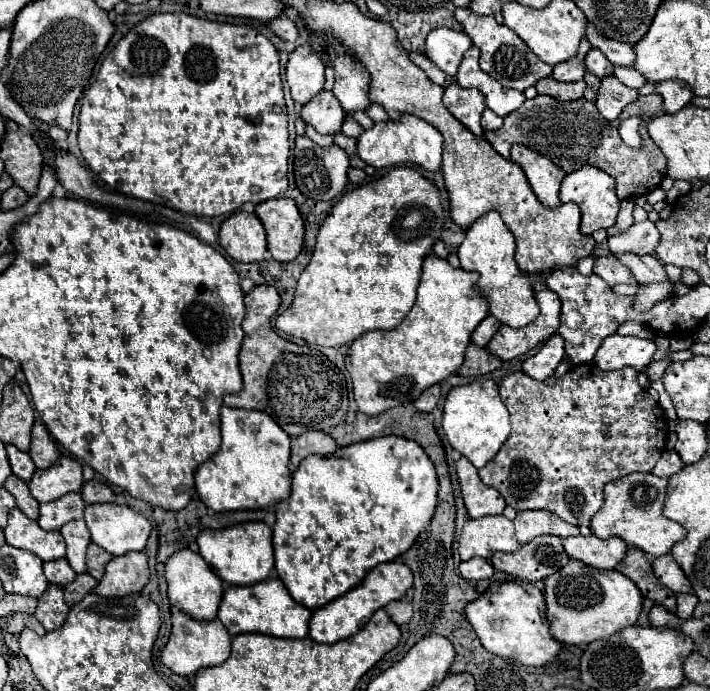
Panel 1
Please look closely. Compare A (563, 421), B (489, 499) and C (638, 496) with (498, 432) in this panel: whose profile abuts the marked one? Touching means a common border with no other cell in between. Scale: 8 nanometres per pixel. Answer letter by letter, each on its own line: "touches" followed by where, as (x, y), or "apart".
A: touches (510, 427)
B: touches (470, 461)
C: apart

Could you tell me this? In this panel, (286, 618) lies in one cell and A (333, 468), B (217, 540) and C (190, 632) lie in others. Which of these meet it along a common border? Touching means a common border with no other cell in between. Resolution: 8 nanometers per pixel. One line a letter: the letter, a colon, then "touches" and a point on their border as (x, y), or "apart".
A: touches (290, 595)
B: touches (251, 585)
C: touches (224, 626)

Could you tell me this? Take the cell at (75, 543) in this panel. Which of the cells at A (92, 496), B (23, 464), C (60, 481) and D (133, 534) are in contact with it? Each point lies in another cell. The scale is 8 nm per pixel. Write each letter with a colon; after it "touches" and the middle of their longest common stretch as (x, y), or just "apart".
A: apart
B: apart
C: apart
D: touches (87, 528)

